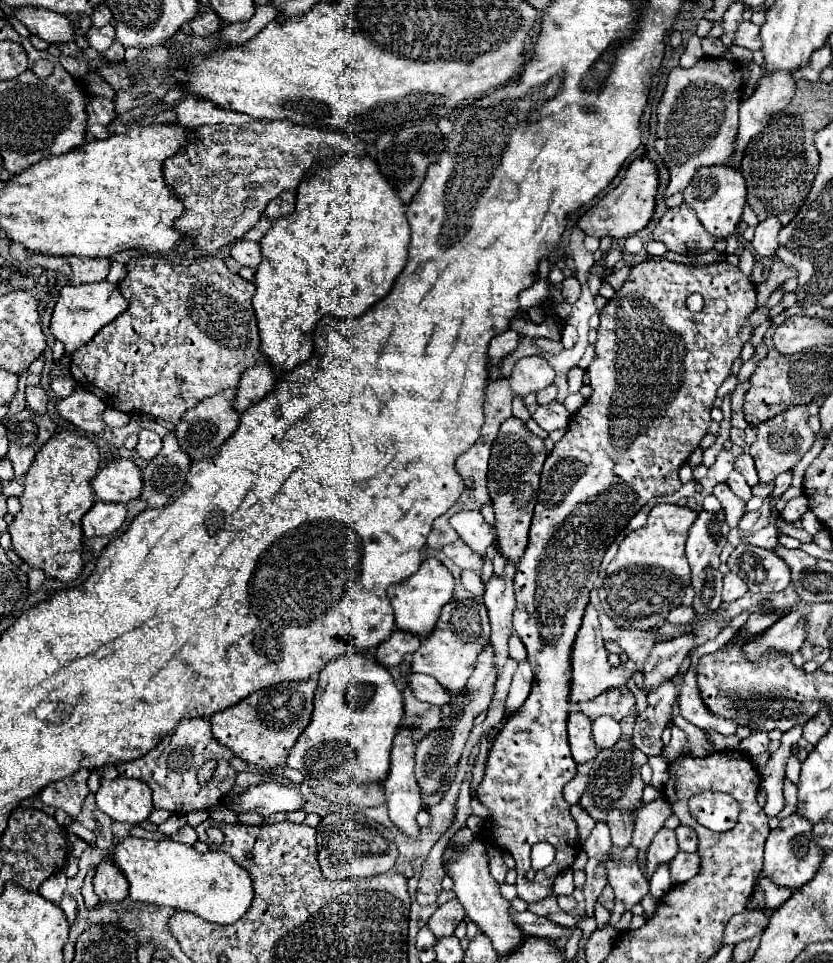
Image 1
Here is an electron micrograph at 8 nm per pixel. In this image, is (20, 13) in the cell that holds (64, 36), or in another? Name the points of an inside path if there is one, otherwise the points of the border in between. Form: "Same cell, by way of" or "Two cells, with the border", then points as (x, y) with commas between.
Same cell, by way of (42, 25)

